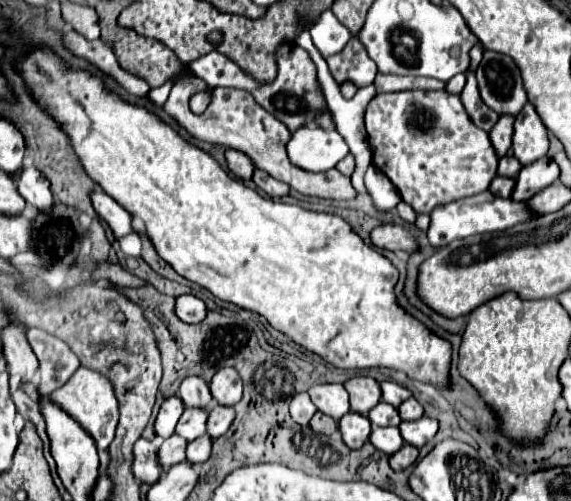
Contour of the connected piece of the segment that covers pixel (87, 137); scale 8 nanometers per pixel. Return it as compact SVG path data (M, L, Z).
M36 49L32 51L28 57L22 57L18 61L18 69L22 71L26 83L30 85L34 97L46 107L46 111L58 119L62 123L62 127L66 127L66 133L70 135L70 141L74 143L74 151L80 157L80 163L84 165L86 173L112 197L116 199L132 217L140 217L144 219L146 225L146 233L150 237L150 241L154 243L158 255L168 261L174 271L182 277L186 277L192 283L198 283L200 287L208 289L212 295L216 295L222 301L234 303L242 309L254 311L262 317L266 317L266 321L278 329L280 333L284 333L286 337L290 337L294 343L302 345L304 349L320 355L324 361L328 361L330 365L338 367L338 369L372 369L372 367L396 367L400 371L404 371L412 381L420 381L438 389L448 389L450 385L450 361L452 361L452 345L450 341L438 337L436 333L432 333L424 323L420 323L414 315L410 315L408 311L404 311L398 305L396 299L396 281L398 281L398 269L392 265L390 259L386 259L382 253L378 253L372 245L366 245L362 241L362 237L342 219L336 215L328 215L328 213L316 213L316 211L306 211L300 209L298 205L286 205L286 203L278 203L278 201L270 201L264 199L262 195L258 195L254 189L242 185L240 181L232 179L218 163L216 159L212 159L208 153L204 153L202 149L190 145L188 141L180 139L180 135L166 123L162 123L158 117L150 115L144 107L140 105L130 105L126 103L120 95L110 93L102 81L86 71L70 71L50 49Z

